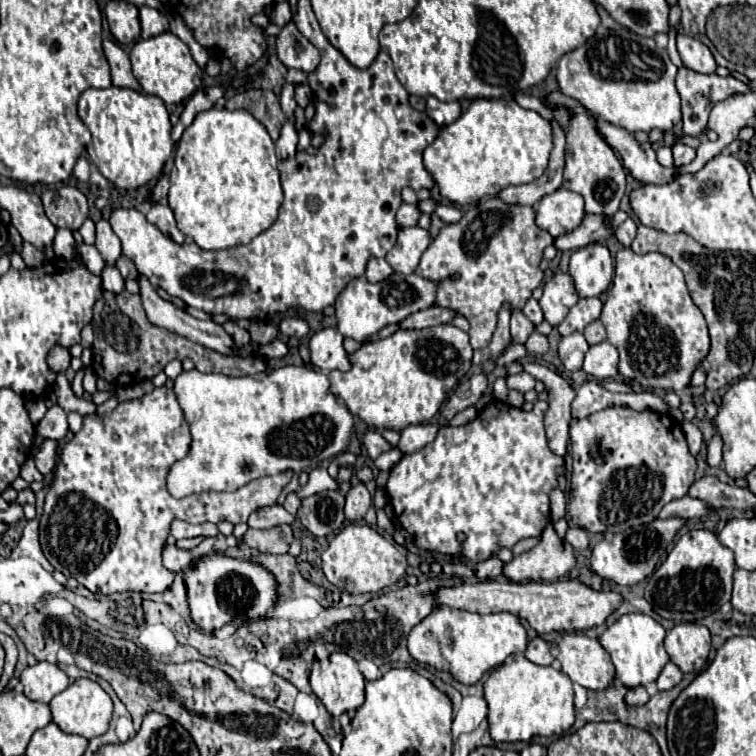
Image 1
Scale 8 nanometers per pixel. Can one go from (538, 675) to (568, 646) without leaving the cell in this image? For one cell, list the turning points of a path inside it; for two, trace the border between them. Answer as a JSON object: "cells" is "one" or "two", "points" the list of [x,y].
{"cells":"two","points":[[558,667],[560,671],[563,671],[565,674],[567,674],[567,676],[569,676],[569,678],[571,678],[571,680],[574,683]]}

